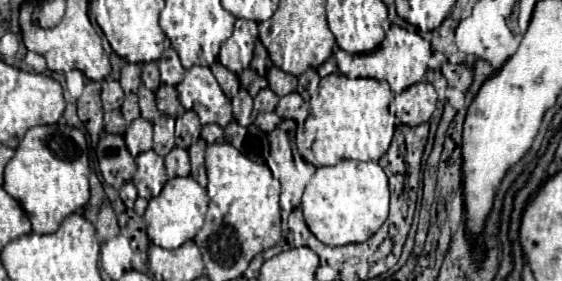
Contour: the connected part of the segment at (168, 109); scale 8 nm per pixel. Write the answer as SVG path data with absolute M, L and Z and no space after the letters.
M160 84L160 88L156 90L156 104L158 104L158 110L162 114L168 114L172 118L178 118L182 116L186 110L184 106L178 102L176 98L176 90L174 86L166 86L166 84Z

